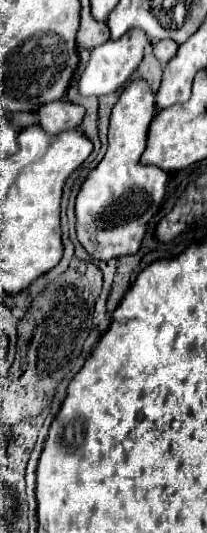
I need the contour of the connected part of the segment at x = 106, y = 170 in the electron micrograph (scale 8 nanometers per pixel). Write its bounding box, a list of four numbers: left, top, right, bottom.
[76,79,168,261]

